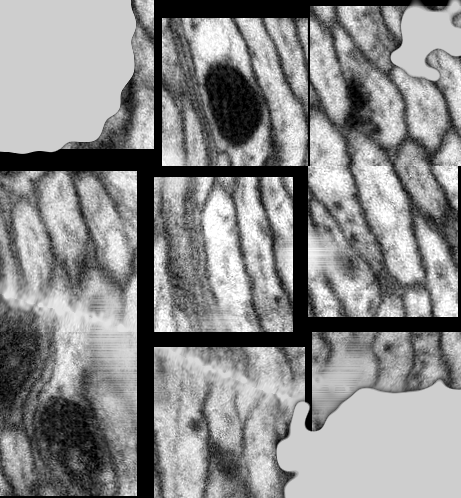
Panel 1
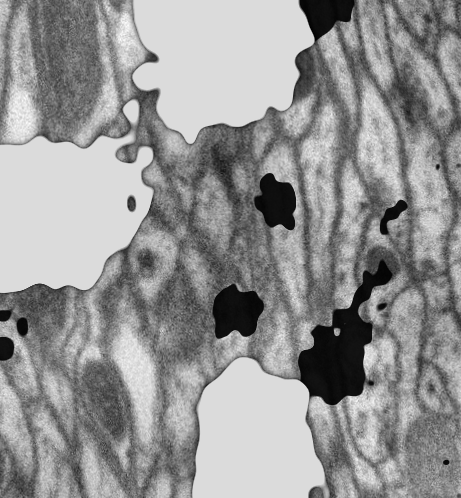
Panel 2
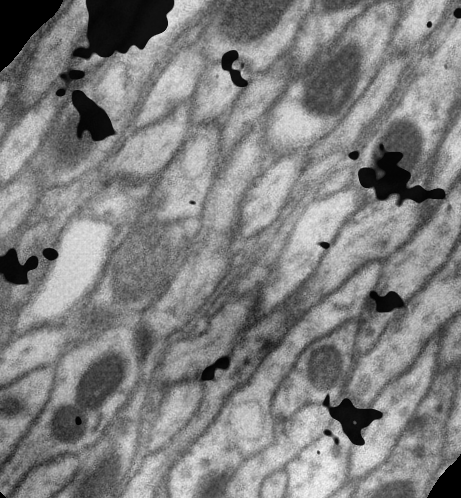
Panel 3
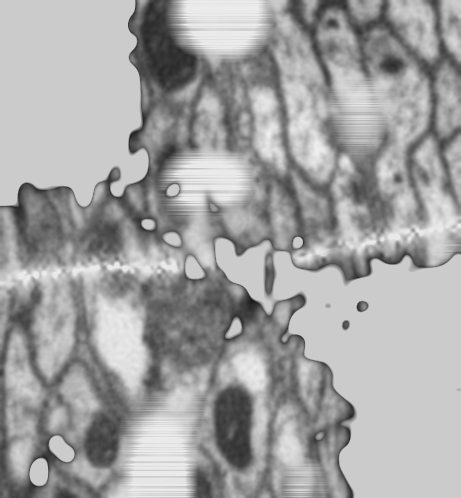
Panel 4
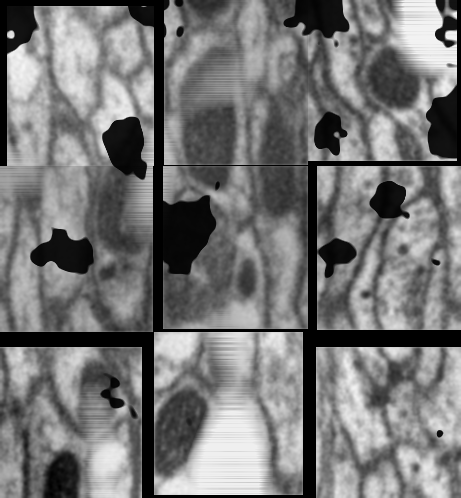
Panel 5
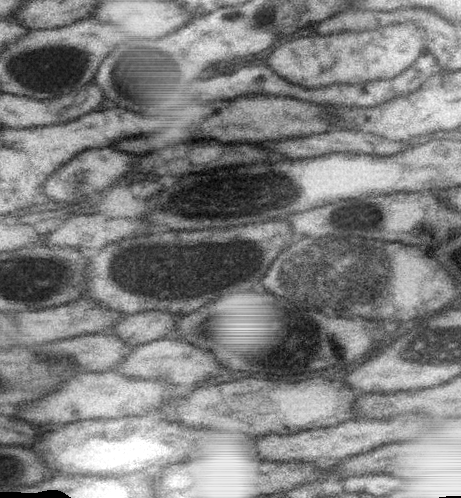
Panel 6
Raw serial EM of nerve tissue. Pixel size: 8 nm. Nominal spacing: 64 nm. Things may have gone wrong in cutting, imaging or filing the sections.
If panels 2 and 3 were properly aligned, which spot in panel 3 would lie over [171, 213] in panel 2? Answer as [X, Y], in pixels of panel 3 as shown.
[216, 184]

